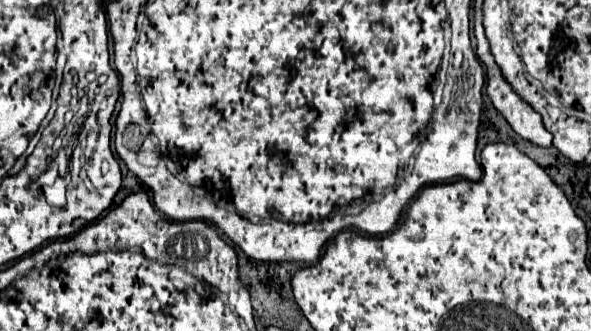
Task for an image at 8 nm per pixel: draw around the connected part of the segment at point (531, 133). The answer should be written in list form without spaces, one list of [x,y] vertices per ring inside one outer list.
[[[481,16],[481,20],[475,20],[473,32],[475,32],[475,38],[477,38],[477,58],[479,58],[479,60],[485,64],[485,68],[487,68],[487,94],[489,94],[493,106],[507,118],[507,122],[511,124],[511,128],[513,128],[519,136],[523,136],[525,140],[529,140],[529,142],[533,142],[533,144],[537,144],[537,146],[543,146],[543,148],[551,146],[551,138],[553,138],[553,136],[545,130],[545,126],[543,126],[543,122],[541,122],[541,116],[531,108],[531,104],[527,104],[527,102],[511,88],[511,84],[505,80],[501,68],[497,66],[497,62],[495,62],[495,58],[493,58],[493,54],[491,54],[491,48],[489,48],[489,40],[487,40],[487,36],[485,36],[485,30],[483,30],[483,16]]]

